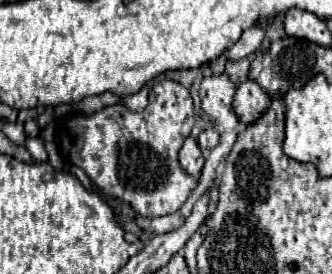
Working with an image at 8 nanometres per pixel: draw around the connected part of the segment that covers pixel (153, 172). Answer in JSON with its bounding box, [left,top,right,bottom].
[57,79,197,219]

